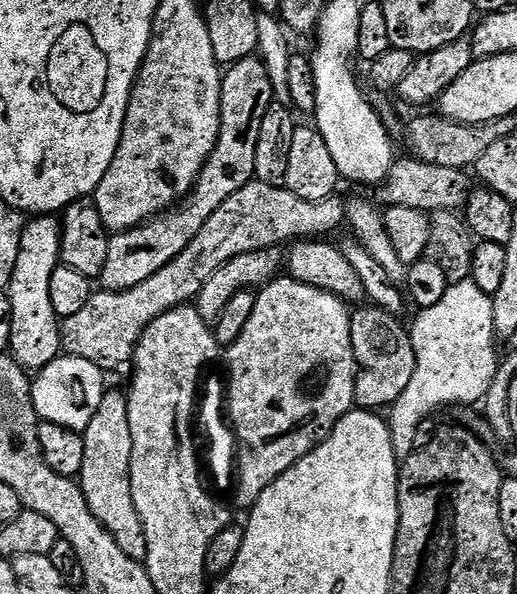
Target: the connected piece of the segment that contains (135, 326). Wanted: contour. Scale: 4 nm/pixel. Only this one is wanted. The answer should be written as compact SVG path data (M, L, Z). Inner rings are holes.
M267 181L246 183L241 189L237 189L237 193L233 193L233 197L229 197L229 201L225 201L225 205L221 205L221 209L217 209L217 213L213 213L213 217L209 217L209 221L205 221L205 225L201 225L197 237L189 241L187 248L177 257L170 259L160 271L153 273L149 281L141 281L141 285L124 291L96 290L79 312L73 313L73 317L62 320L62 350L68 355L75 355L78 359L97 365L104 373L110 373L114 367L119 367L122 363L124 366L131 361L143 330L153 320L165 314L166 311L190 304L209 281L209 277L212 277L213 273L231 259L241 257L242 254L265 250L267 247L279 247L287 242L290 244L292 241L307 241L312 237L327 237L325 235L337 230L339 223L341 225L343 222L344 200L342 198L332 197L310 203L299 200L282 186L272 185Z

